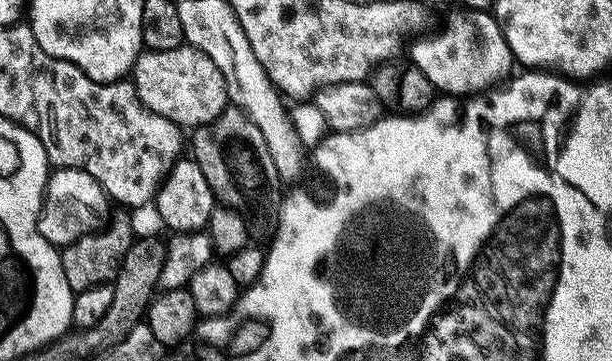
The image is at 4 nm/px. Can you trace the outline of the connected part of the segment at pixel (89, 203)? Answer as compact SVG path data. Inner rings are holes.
M56 168L48 176L47 192L43 194L43 206L39 211L41 235L45 235L47 242L53 246L71 245L86 233L93 233L100 228L99 217L108 216L107 205L109 198L95 182L93 175L83 169Z

